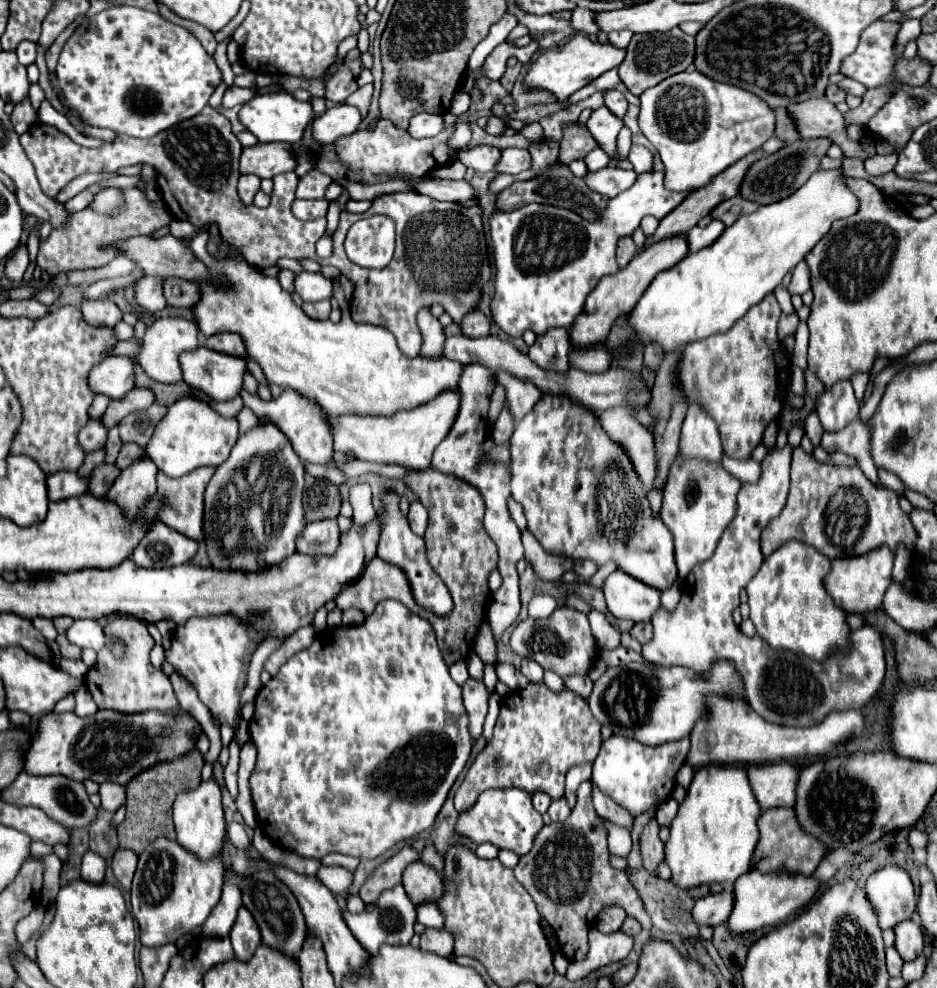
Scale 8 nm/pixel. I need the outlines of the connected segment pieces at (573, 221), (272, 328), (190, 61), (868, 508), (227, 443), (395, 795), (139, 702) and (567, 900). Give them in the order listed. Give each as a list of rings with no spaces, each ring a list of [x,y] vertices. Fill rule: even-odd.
[[[652,170],[638,174],[636,182],[612,198],[608,212],[590,224],[588,220],[580,218],[576,212],[548,206],[548,204],[526,204],[512,212],[496,212],[490,216],[490,238],[492,238],[492,252],[496,264],[496,292],[492,296],[492,316],[496,324],[512,338],[520,338],[524,330],[532,330],[536,334],[544,334],[550,328],[570,328],[574,318],[582,312],[586,296],[596,288],[602,276],[616,274],[616,242],[622,236],[632,234],[640,220],[648,214],[658,216],[662,220],[670,210],[674,210],[686,194],[676,194],[664,186],[664,172]]]
[[[203,232],[191,237],[190,248],[200,262],[208,266],[208,274],[212,278],[222,276],[224,278],[224,288],[216,286],[216,282],[208,282],[208,286],[198,286],[202,290],[200,300],[192,306],[194,320],[202,332],[204,338],[210,338],[212,334],[220,332],[238,332],[244,338],[244,346],[248,352],[248,358],[256,360],[262,372],[266,374],[270,384],[282,386],[282,388],[294,388],[300,394],[318,400],[322,408],[330,416],[340,416],[340,414],[394,414],[394,410],[402,408],[416,408],[434,396],[438,396],[446,388],[456,388],[462,372],[460,362],[452,362],[444,356],[440,358],[408,358],[404,356],[398,346],[396,338],[390,334],[388,328],[384,326],[372,326],[372,324],[358,324],[350,318],[348,310],[344,310],[342,320],[334,324],[332,320],[314,320],[304,314],[300,306],[294,304],[292,294],[288,294],[278,278],[266,276],[260,268],[248,264],[246,258],[242,258],[240,248],[228,244],[220,236],[218,244],[218,254],[212,256],[208,254],[208,242],[210,242],[209,232]]]
[[[112,6],[86,18],[64,44],[56,66],[56,76],[66,106],[76,110],[82,120],[92,126],[110,128],[116,134],[136,138],[156,136],[176,122],[196,116],[208,104],[214,88],[222,82],[222,72],[214,58],[186,28],[164,20],[160,14],[134,6]]]
[[[798,446],[798,448],[794,448],[794,456],[792,456],[792,482],[790,482],[788,502],[782,508],[780,516],[776,516],[762,532],[762,554],[768,558],[768,554],[772,554],[776,548],[780,548],[784,542],[790,542],[790,540],[800,540],[804,544],[810,544],[810,546],[818,548],[822,554],[826,554],[828,558],[860,556],[860,554],[866,554],[884,544],[890,546],[892,550],[896,550],[896,546],[900,542],[914,548],[916,530],[910,522],[910,516],[906,512],[902,512],[898,500],[900,500],[900,496],[894,490],[888,490],[880,484],[874,486],[872,482],[868,482],[868,478],[864,476],[864,472],[860,468],[818,462],[812,454],[804,452],[804,448]]]
[[[180,398],[168,408],[168,414],[156,426],[146,454],[170,478],[182,478],[200,466],[220,466],[238,440],[238,420],[224,418],[206,402],[196,398]]]
[[[392,600],[380,602],[376,610],[368,614],[360,626],[328,628],[316,634],[310,648],[294,654],[280,668],[280,672],[274,678],[270,678],[268,684],[262,686],[262,690],[256,696],[256,710],[250,722],[250,740],[258,748],[258,768],[254,768],[250,776],[252,802],[254,808],[258,806],[258,826],[272,842],[292,848],[296,854],[306,858],[324,858],[330,852],[342,852],[360,858],[376,858],[394,844],[424,832],[434,824],[454,780],[464,770],[472,750],[472,736],[468,734],[468,714],[464,714],[460,686],[452,680],[448,672],[448,666],[436,644],[436,634],[432,626],[420,616],[412,614],[404,604]]]
[[[116,616],[104,626],[104,634],[106,634],[106,640],[112,636],[124,638],[126,658],[124,660],[114,658],[108,648],[102,648],[98,652],[98,660],[86,676],[86,688],[92,694],[98,708],[110,708],[110,710],[118,710],[122,714],[140,714],[146,710],[160,710],[160,712],[180,710],[180,704],[174,696],[168,676],[164,676],[150,662],[150,650],[154,646],[154,640],[148,632],[146,622],[132,618],[132,616]],[[98,690],[102,692],[102,696],[98,694]]]
[[[582,782],[578,788],[578,802],[574,806],[574,810],[570,812],[570,816],[566,818],[566,822],[550,822],[546,824],[538,834],[536,834],[536,842],[532,846],[532,850],[524,856],[520,856],[520,862],[514,868],[516,880],[528,890],[528,894],[532,896],[532,900],[538,906],[538,912],[550,922],[550,926],[554,928],[558,942],[562,946],[564,956],[572,962],[572,960],[582,960],[588,954],[588,930],[594,926],[600,910],[608,908],[608,906],[622,906],[626,910],[628,916],[634,916],[646,930],[652,928],[650,916],[644,912],[642,900],[638,898],[634,886],[628,882],[626,872],[622,870],[614,870],[608,864],[608,846],[606,846],[606,828],[600,824],[600,818],[592,806],[590,800],[590,792],[592,792],[592,782]]]

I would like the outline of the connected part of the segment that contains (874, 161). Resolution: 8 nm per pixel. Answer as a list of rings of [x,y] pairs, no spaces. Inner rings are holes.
[[[876,154],[876,156],[868,158],[868,160],[864,162],[864,166],[866,166],[866,172],[868,172],[870,176],[880,176],[880,174],[892,172],[894,166],[896,166],[896,160],[898,160],[896,154],[890,154],[890,156],[880,156],[880,154]]]

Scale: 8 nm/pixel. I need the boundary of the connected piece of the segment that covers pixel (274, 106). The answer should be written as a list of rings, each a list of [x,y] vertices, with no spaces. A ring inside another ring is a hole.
[[[270,92],[270,94],[254,94],[250,102],[246,102],[238,118],[246,130],[250,130],[260,142],[292,142],[296,144],[302,134],[306,124],[314,118],[310,102],[298,102],[290,92]]]

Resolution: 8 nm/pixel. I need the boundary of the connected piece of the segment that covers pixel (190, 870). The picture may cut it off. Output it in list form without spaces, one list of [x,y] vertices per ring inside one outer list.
[[[156,838],[140,854],[132,882],[132,914],[140,924],[142,946],[160,948],[164,944],[174,944],[180,936],[192,934],[192,930],[202,926],[220,900],[222,876],[224,862],[220,858],[202,862],[178,842]]]

